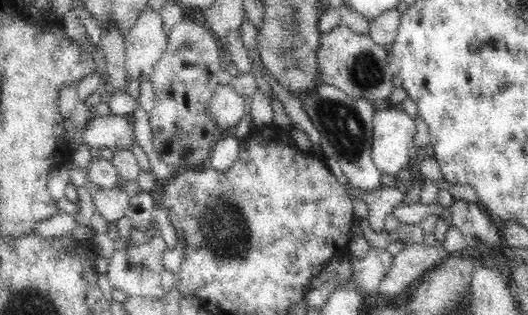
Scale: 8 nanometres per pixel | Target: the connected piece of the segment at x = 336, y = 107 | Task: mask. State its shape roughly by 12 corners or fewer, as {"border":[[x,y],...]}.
{"border":[[322,83],[301,107],[352,187],[382,186],[375,102]]}

